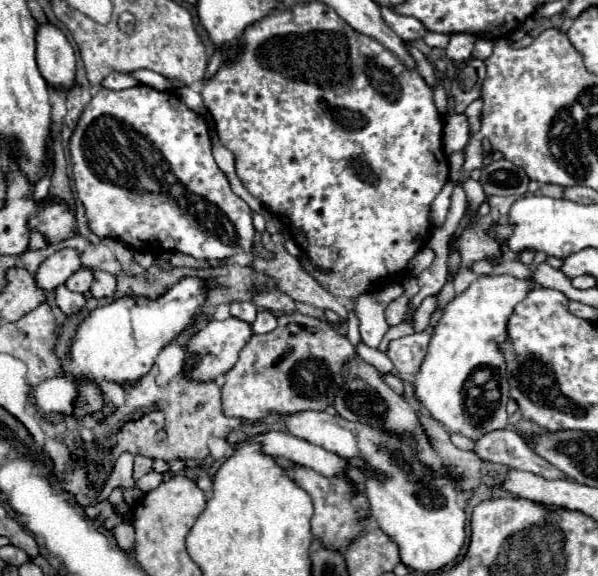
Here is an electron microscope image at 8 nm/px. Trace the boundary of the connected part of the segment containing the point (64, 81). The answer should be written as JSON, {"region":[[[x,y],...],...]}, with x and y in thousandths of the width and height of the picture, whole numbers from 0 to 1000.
{"region":[[[75,38],[62,42],[62,111],[72,135],[92,153],[112,156],[125,142],[125,97],[109,59]]]}

